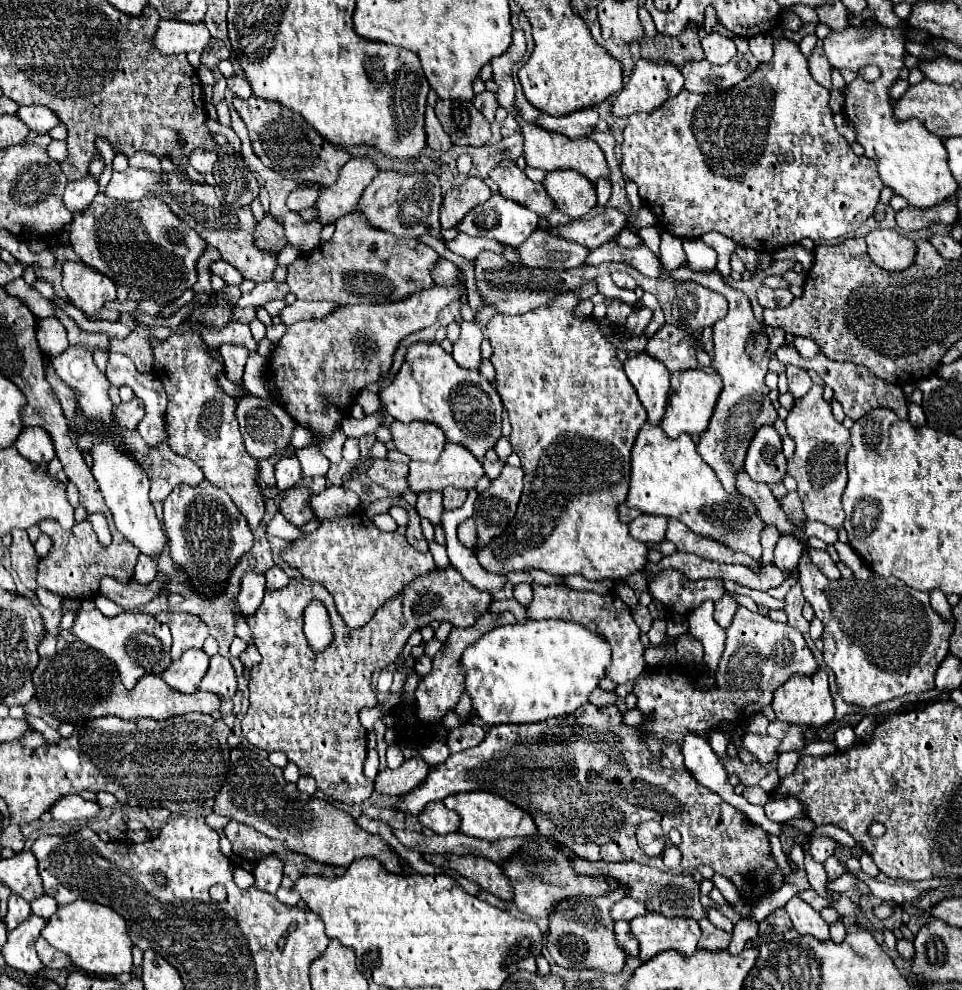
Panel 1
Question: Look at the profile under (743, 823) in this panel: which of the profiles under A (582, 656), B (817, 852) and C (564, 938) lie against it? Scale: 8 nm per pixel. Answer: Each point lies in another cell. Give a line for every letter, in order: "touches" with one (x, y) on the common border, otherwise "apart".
A: touches (540, 720)
B: apart
C: apart

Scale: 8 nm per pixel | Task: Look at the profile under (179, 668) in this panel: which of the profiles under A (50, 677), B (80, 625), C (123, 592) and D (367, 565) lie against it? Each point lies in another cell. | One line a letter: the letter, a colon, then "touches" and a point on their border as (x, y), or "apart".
A: touches (174, 688)
B: touches (166, 667)
C: apart
D: apart

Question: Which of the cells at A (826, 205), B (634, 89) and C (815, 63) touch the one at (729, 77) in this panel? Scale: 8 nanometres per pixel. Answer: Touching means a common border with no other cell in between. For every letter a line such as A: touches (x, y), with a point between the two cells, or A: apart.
A: touches (723, 88)
B: touches (682, 76)
C: apart

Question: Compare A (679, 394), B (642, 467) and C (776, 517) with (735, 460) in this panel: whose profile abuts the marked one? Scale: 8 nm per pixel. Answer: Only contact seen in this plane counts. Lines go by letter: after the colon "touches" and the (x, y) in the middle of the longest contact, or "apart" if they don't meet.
A: touches (716, 399)
B: touches (714, 472)
C: touches (735, 480)

